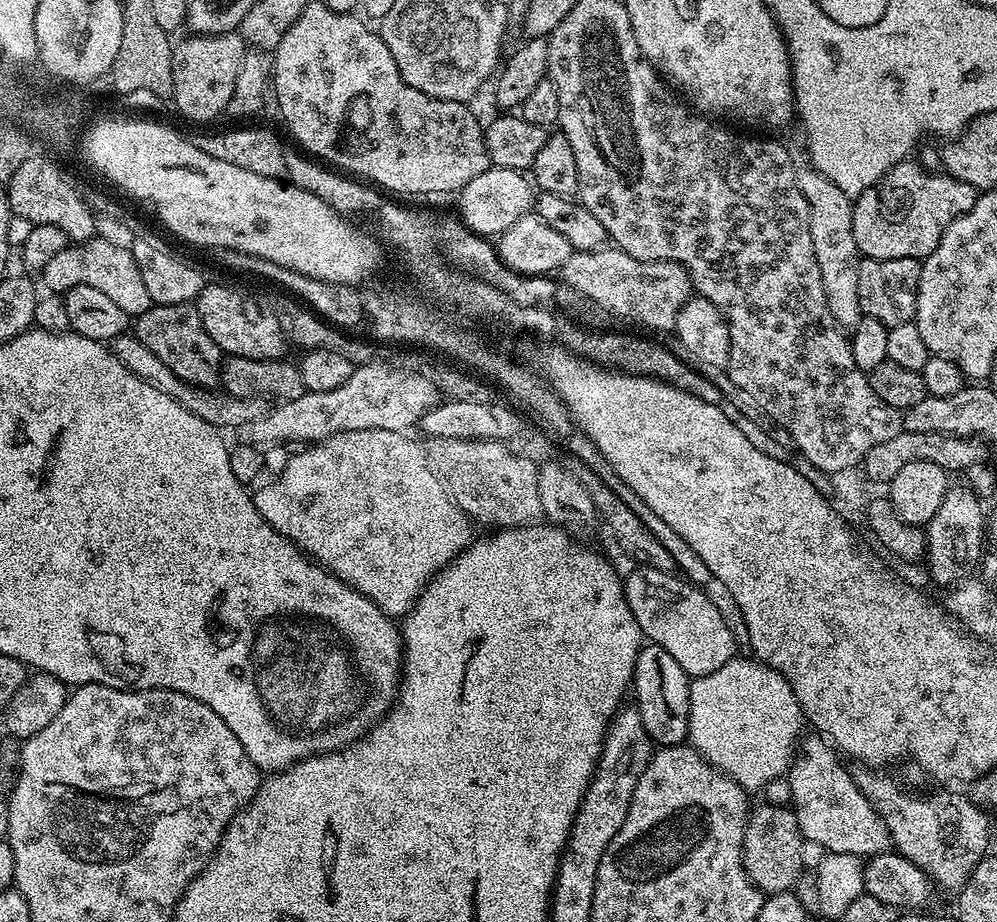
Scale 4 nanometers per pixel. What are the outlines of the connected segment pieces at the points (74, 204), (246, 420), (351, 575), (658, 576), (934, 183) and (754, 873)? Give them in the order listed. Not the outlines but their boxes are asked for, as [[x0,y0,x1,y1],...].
[[6,154,97,242],[110,334,266,430],[254,430,474,618],[623,566,738,678],[852,163,977,261],[742,804,806,894]]

